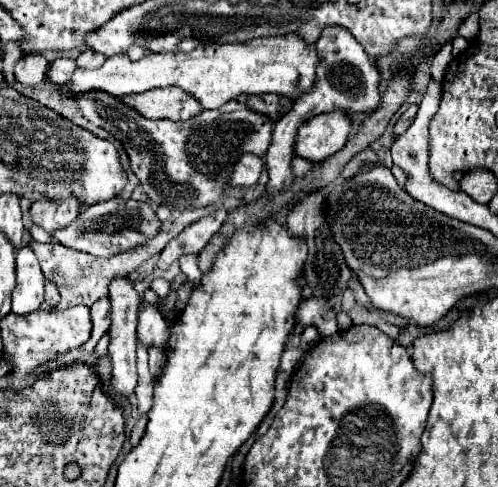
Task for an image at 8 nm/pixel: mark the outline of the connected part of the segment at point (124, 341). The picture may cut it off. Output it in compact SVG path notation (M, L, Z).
M114 279L110 283L110 299L112 299L112 325L110 325L110 357L112 357L112 389L118 395L130 397L136 387L136 325L138 325L138 311L140 311L140 297L134 285L128 279Z

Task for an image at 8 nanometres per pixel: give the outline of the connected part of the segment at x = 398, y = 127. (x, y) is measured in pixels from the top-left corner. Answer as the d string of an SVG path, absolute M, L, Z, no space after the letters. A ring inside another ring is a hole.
M410 105L410 107L400 115L400 119L398 119L396 125L394 125L394 137L402 135L402 133L412 125L412 119L416 117L416 111L418 111L418 105Z

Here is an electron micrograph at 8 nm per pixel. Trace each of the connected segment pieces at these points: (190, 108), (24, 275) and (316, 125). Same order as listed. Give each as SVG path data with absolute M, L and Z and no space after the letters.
M180 87L150 89L140 95L126 95L122 101L146 119L188 121L202 111L200 103Z
M22 247L16 253L16 287L12 291L12 311L16 315L28 315L42 305L44 281L36 255L30 247Z
M344 111L316 115L298 127L294 155L314 163L322 163L344 147L348 131L350 119Z

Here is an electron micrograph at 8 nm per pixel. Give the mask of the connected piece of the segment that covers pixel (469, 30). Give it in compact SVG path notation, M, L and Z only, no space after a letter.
M472 13L464 23L460 23L458 27L458 35L462 35L464 39L472 41L476 37L476 31L478 31L478 15Z

